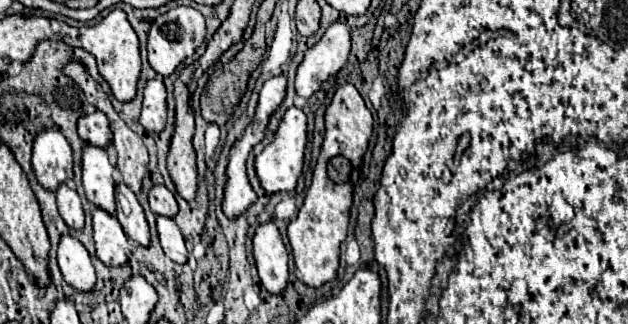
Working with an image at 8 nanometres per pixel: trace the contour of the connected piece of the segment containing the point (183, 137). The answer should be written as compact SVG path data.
M180 78L174 82L176 98L176 130L168 154L168 170L176 184L178 194L192 202L198 190L198 172L196 172L196 152L192 146L194 136L194 110L190 108L190 90L188 84Z

